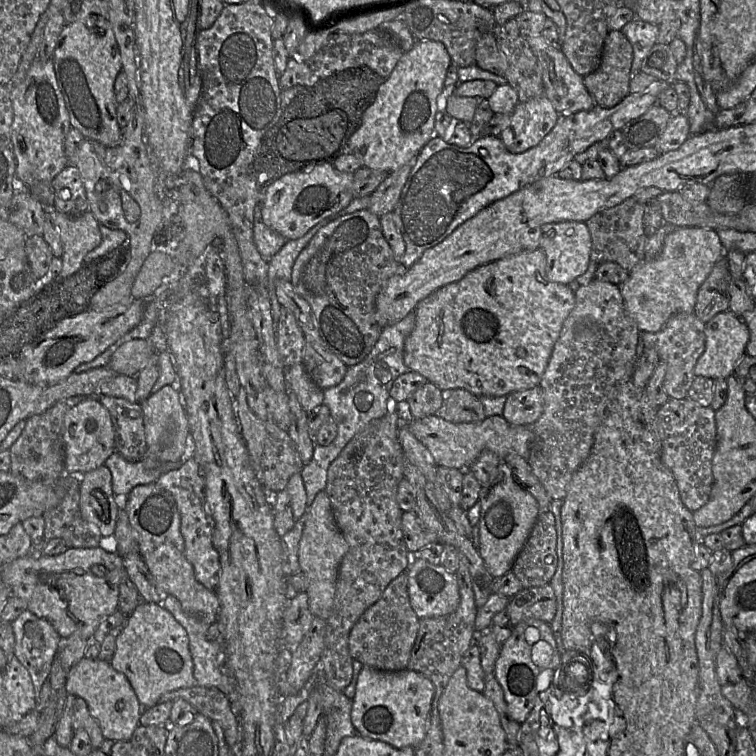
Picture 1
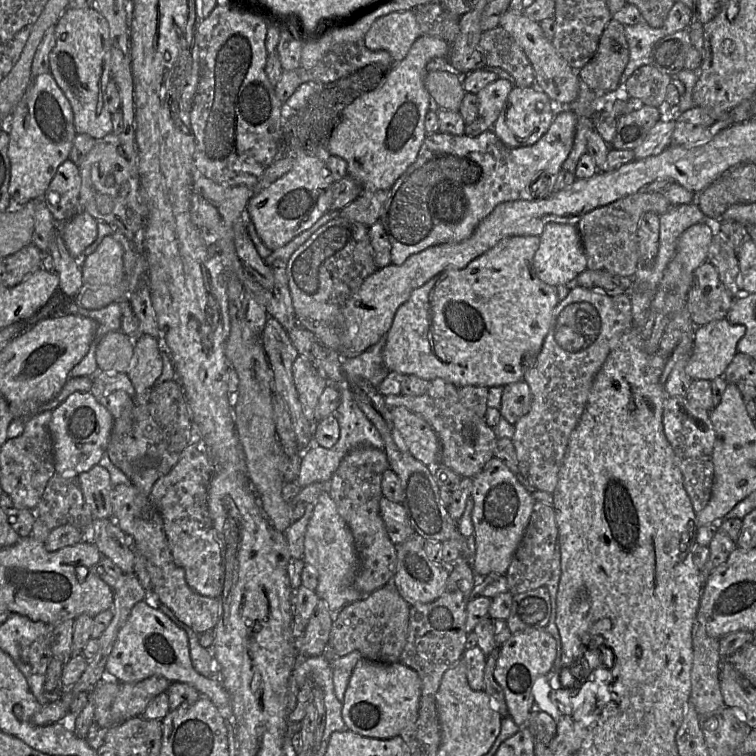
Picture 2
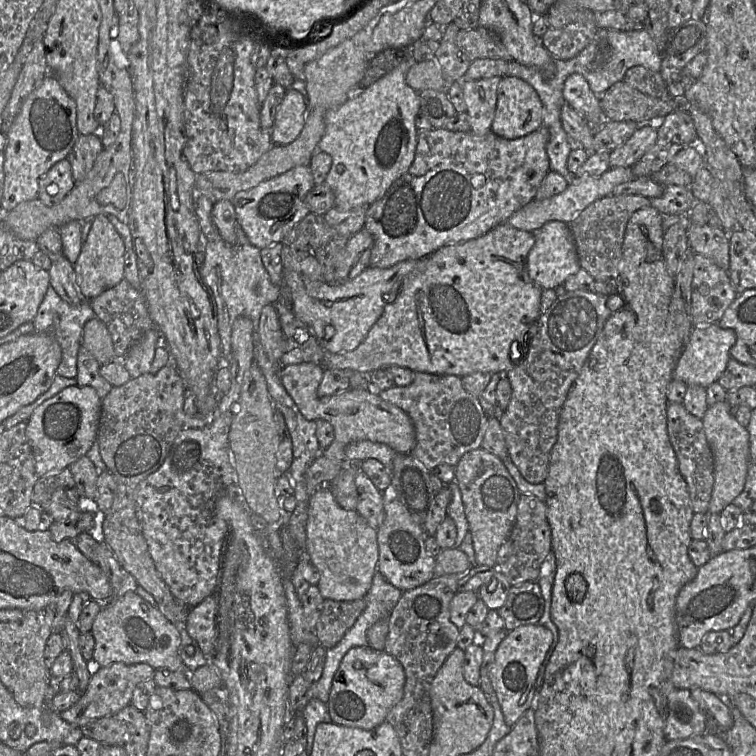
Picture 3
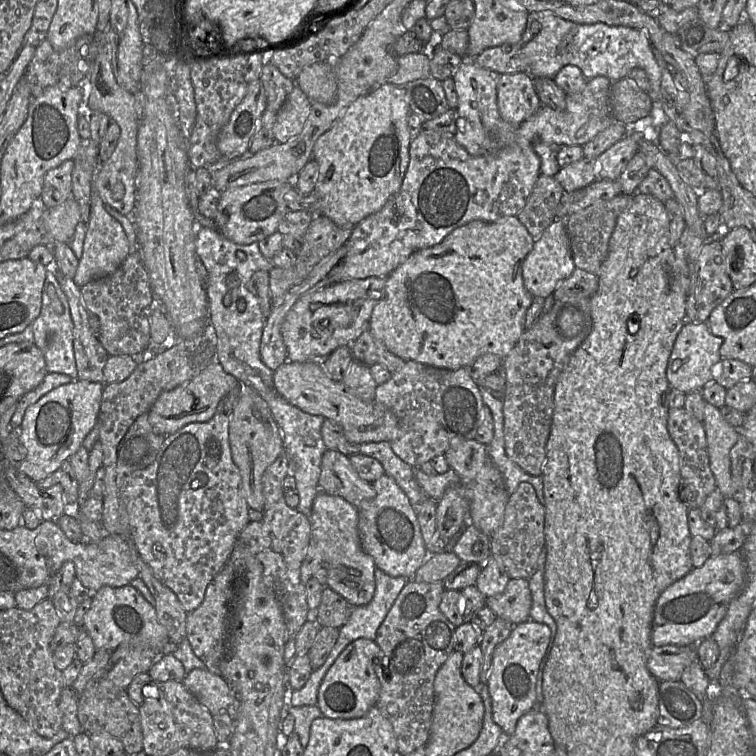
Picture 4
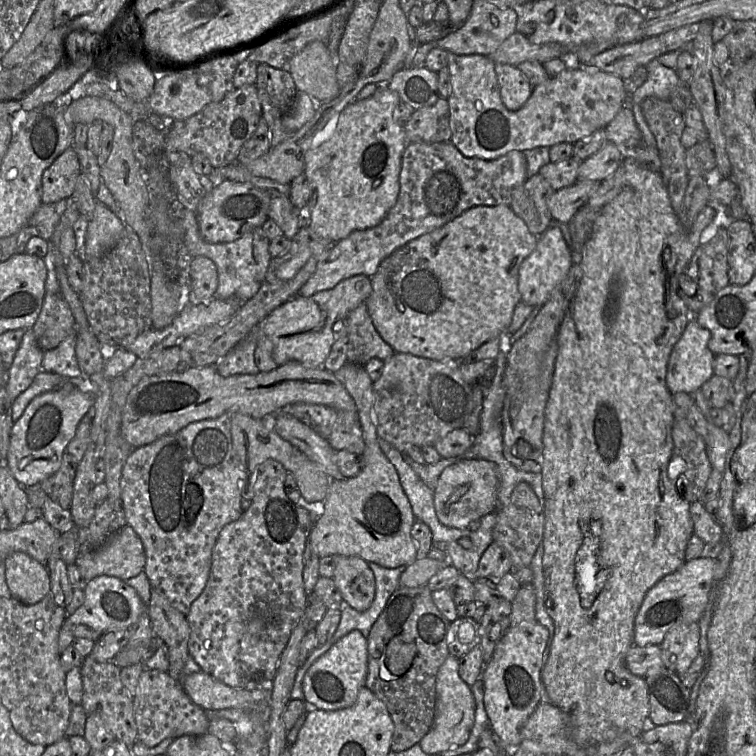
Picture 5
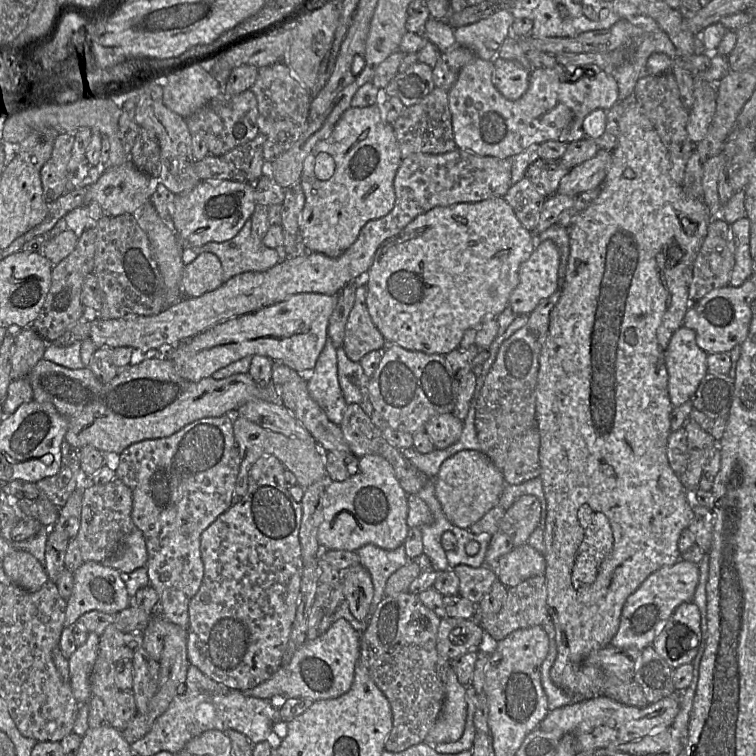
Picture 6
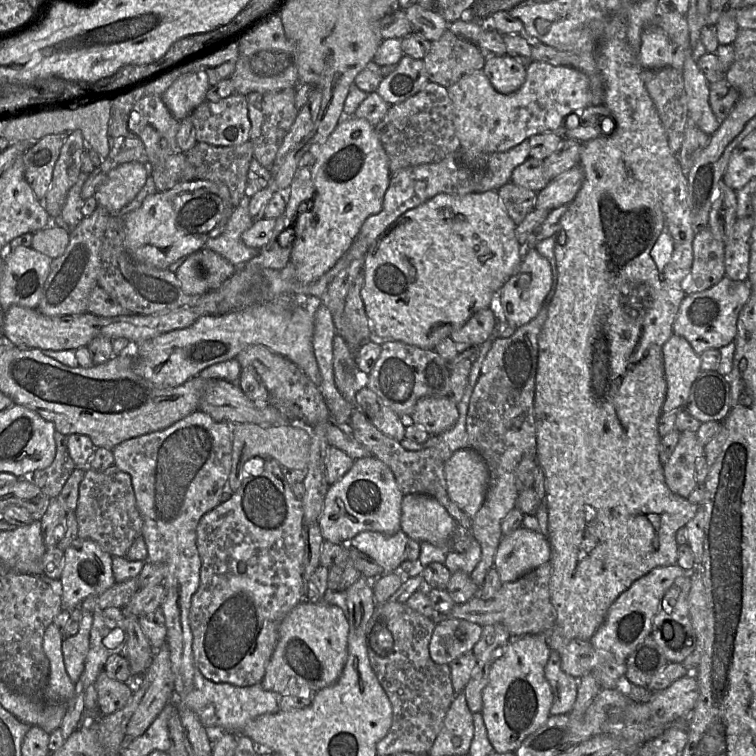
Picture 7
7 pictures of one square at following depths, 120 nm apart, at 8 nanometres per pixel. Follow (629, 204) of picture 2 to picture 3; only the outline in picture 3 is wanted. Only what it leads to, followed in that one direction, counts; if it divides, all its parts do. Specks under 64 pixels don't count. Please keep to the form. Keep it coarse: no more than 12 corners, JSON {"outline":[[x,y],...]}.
{"outline":[[610,195],[569,224],[580,267],[618,278],[627,223],[647,197]]}

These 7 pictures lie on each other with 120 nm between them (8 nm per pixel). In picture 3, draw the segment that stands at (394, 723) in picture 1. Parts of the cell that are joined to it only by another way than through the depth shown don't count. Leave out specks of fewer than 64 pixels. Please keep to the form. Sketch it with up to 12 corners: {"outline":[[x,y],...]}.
{"outline":[[353,647],[327,704],[337,725],[371,730],[402,699],[402,664]]}

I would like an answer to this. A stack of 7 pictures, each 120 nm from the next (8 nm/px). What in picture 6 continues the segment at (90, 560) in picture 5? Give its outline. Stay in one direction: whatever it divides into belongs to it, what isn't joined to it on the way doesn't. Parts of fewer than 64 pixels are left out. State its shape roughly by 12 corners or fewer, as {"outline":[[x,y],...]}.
{"outline":[[134,528],[101,562],[120,573],[146,565],[144,534]]}

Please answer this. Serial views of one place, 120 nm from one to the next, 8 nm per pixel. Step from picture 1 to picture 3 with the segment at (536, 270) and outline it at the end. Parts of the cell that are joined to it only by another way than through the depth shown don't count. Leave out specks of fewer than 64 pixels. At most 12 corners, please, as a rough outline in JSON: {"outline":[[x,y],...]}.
{"outline":[[535,233],[422,258],[324,369],[504,374],[530,345]]}

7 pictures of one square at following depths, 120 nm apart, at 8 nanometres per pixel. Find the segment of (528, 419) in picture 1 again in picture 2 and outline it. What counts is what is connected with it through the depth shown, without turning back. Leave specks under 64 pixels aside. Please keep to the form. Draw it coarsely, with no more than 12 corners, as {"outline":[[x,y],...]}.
{"outline":[[525,381],[503,387],[500,412],[514,425],[531,409]]}

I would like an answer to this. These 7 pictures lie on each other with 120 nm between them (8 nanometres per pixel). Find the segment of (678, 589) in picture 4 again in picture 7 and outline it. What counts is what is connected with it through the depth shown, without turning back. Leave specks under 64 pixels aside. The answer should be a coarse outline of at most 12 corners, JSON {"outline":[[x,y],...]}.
{"outline":[[676,563],[634,581],[590,639],[626,660],[651,634]]}

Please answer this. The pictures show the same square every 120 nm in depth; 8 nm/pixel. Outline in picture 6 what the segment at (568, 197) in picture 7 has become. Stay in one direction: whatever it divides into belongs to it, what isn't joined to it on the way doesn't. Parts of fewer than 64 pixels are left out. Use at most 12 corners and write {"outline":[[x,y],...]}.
{"outline":[[611,151],[572,168],[556,193],[578,196],[600,187]]}

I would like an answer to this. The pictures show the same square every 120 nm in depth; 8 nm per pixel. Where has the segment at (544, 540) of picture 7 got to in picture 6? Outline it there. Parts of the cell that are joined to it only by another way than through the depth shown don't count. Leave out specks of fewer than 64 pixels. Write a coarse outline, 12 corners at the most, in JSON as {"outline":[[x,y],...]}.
{"outline":[[526,543],[503,555],[495,571],[510,588],[545,575],[544,555]]}

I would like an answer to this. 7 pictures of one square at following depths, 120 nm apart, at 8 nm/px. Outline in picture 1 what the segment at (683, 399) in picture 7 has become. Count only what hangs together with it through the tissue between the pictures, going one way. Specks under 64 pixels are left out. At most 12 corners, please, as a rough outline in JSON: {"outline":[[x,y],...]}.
{"outline":[[731,310],[705,324],[694,374],[727,379],[746,355],[748,327]]}

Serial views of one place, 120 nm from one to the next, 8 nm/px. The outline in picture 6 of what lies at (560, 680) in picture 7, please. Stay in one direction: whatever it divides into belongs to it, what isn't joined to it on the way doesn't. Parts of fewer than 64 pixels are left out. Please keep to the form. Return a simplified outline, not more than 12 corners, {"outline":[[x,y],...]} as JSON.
{"outline":[[556,634],[541,666],[541,682],[549,711],[580,702],[582,695],[567,693],[551,679],[557,656]]}

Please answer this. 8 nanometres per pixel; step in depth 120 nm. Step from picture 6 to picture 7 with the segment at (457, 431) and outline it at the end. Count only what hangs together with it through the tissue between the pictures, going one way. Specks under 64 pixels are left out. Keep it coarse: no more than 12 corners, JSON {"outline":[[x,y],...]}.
{"outline":[[449,397],[418,400],[406,420],[429,435],[452,429],[457,404]]}

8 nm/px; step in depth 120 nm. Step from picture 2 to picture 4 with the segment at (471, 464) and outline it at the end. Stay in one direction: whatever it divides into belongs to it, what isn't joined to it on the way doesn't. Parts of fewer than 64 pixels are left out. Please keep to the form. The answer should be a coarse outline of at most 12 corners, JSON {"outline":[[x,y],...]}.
{"outline":[[406,361],[377,385],[390,446],[420,468],[475,439],[481,392],[466,368]]}

